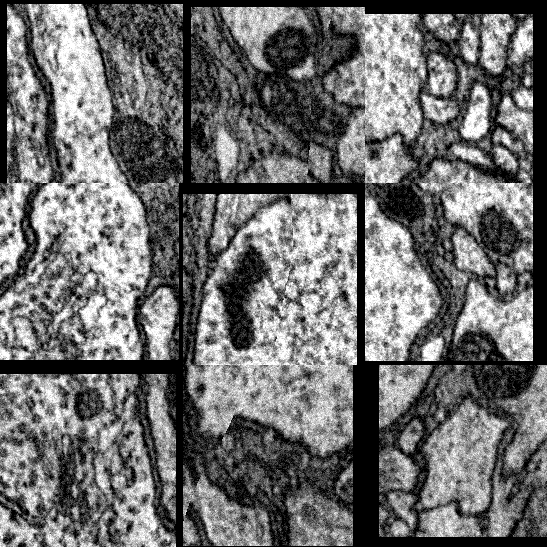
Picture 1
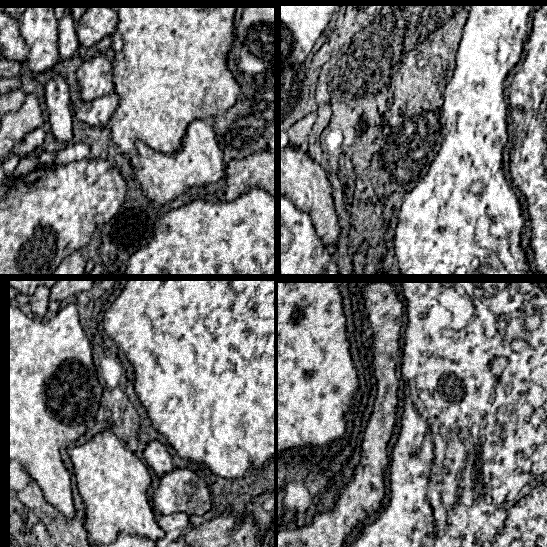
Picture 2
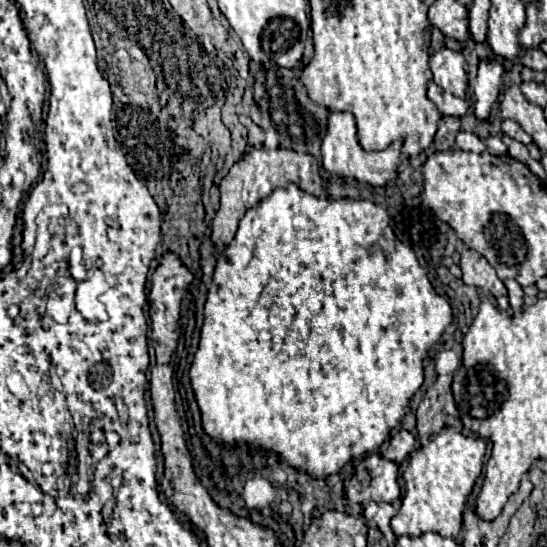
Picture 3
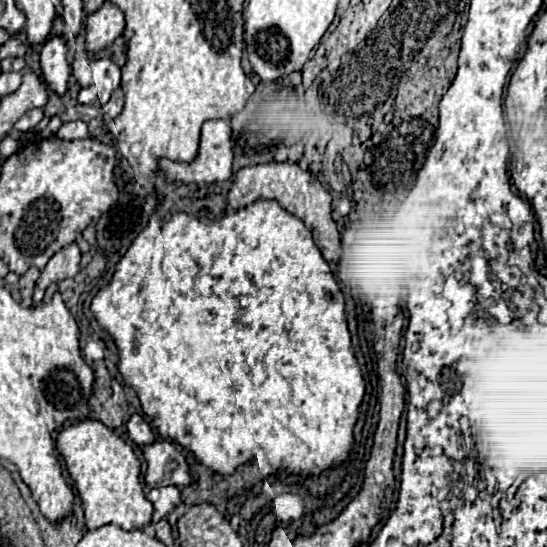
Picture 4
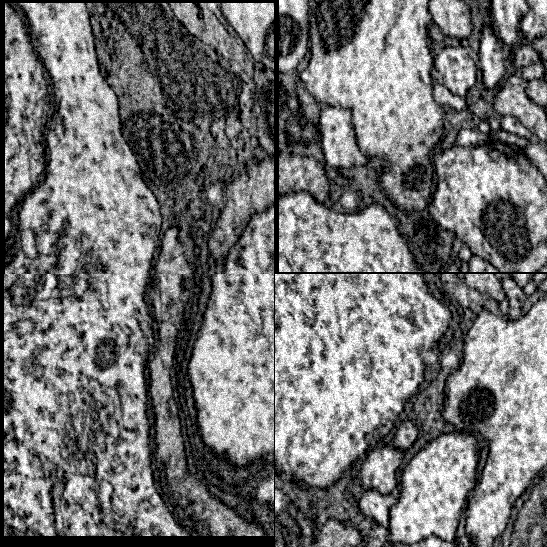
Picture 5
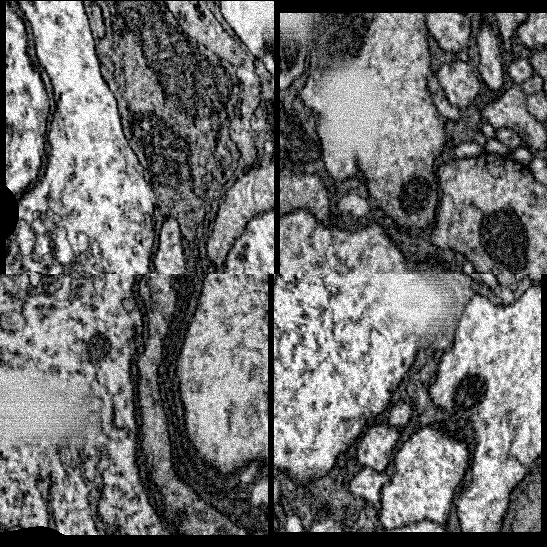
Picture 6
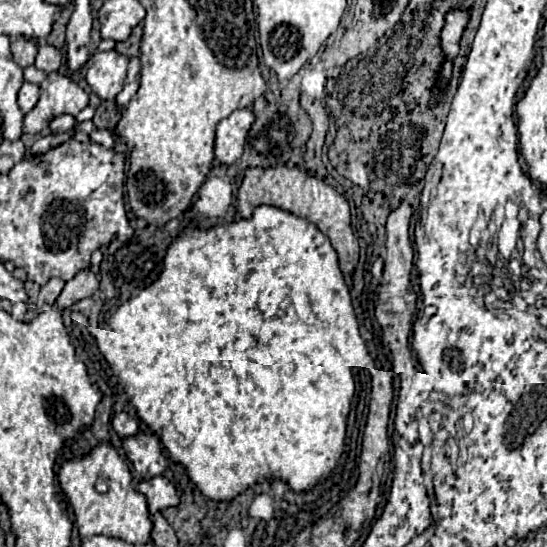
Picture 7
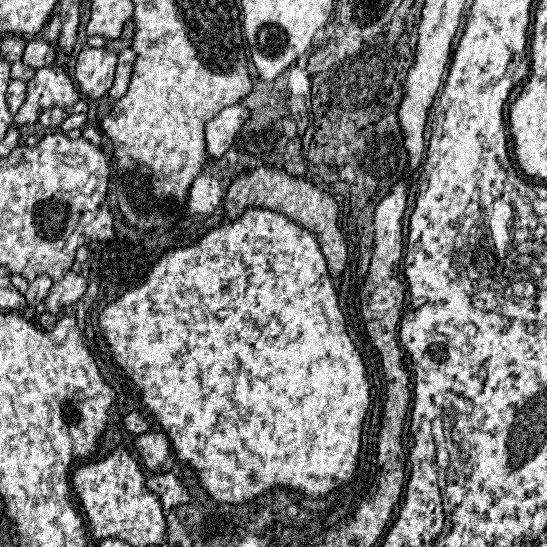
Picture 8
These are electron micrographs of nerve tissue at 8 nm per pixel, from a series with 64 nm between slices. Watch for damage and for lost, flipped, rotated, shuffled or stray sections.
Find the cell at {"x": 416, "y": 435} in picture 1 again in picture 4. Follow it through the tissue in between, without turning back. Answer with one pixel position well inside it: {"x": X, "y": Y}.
{"x": 139, "y": 435}

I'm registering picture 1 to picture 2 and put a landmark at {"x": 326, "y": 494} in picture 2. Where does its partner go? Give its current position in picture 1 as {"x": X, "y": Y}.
{"x": 215, "y": 474}

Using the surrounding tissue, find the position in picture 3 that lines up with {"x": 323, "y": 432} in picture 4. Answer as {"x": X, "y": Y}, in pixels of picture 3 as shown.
{"x": 228, "y": 422}

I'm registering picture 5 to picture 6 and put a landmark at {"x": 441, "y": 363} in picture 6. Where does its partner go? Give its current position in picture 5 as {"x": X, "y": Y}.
{"x": 449, "y": 379}

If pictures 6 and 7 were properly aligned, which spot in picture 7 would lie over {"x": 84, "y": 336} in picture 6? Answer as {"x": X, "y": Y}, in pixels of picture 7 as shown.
{"x": 469, "y": 351}

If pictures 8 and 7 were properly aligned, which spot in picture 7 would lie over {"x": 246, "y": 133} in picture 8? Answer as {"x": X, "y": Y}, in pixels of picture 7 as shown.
{"x": 259, "y": 135}

